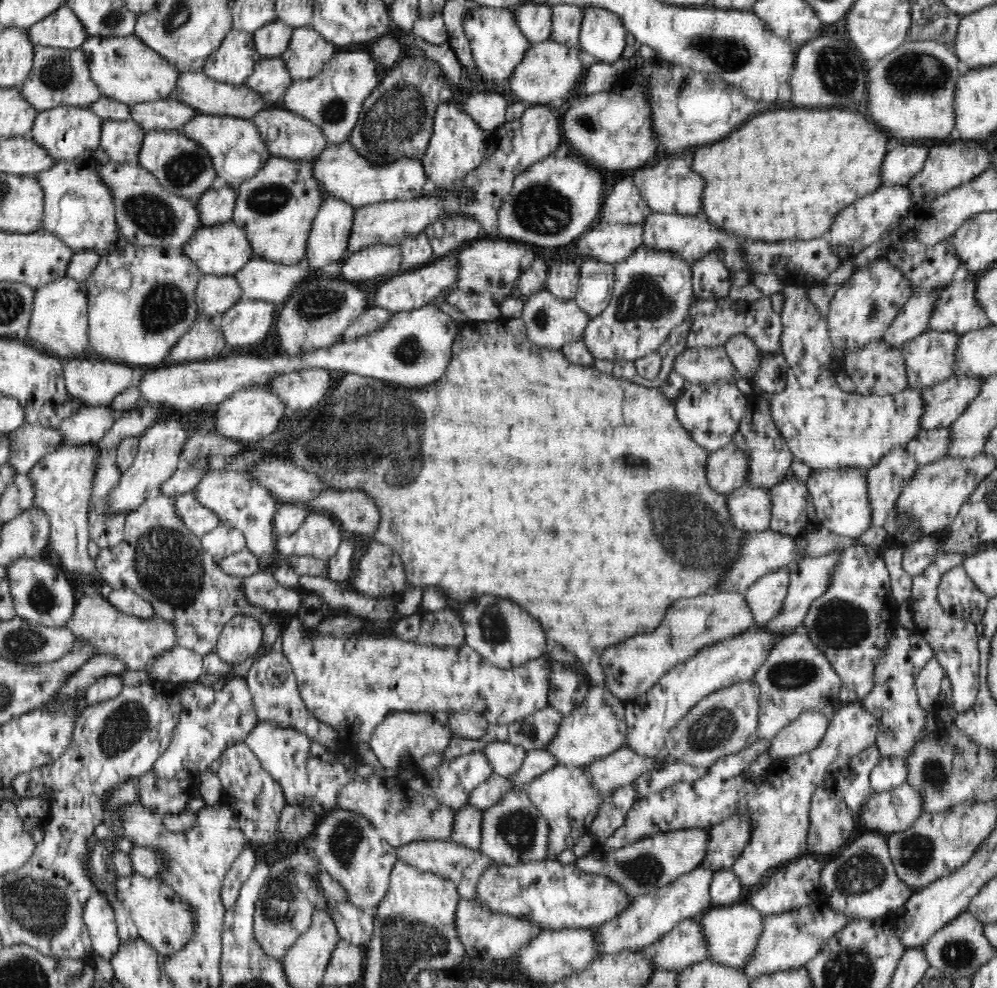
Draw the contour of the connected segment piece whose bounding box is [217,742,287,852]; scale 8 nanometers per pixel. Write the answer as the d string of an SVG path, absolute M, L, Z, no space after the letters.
M245 742L230 744L223 750L217 775L223 788L221 804L234 809L247 844L252 845L252 848L266 846L272 852L276 838L280 838L277 829L279 812L287 802L280 783L264 770L260 759L256 758Z

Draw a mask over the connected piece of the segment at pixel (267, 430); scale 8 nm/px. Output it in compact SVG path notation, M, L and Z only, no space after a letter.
M260 385L251 389L242 389L231 394L226 400L215 406L214 431L208 434L216 434L242 443L253 443L263 436L271 435L278 430L288 412L284 410L282 399L270 391L270 387Z

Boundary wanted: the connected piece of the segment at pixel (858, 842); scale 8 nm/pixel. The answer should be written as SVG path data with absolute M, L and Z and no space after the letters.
M878 832L860 835L842 850L842 854L824 865L820 872L820 884L832 910L846 915L849 920L877 919L894 913L914 893L896 875L886 835Z

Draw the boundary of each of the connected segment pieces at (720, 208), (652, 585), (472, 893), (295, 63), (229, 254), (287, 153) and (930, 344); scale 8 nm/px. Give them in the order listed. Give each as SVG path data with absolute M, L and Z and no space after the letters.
M792 108L792 110L776 110L776 112L766 112L766 114L754 116L756 118L751 117L744 126L740 126L736 132L732 132L728 136L728 140L724 138L722 142L716 142L714 146L702 146L700 150L692 152L692 156L690 156L692 171L704 180L704 194L701 197L702 215L721 231L738 236L746 242L780 243L790 239L812 240L820 238L828 233L840 210L850 206L854 200L873 193L882 185L881 165L889 140L884 136L884 132L880 132L880 127L876 127L876 124L872 124L860 112L856 114L856 112L848 112L848 110L840 110L840 108L808 112L808 108Z
M501 316L494 321L464 323L454 339L444 376L424 388L412 389L359 374L344 374L332 396L309 410L310 426L288 446L286 456L290 458L288 462L316 475L324 483L324 491L362 490L374 500L381 514L374 538L392 548L401 558L408 586L434 587L454 600L471 600L484 594L514 600L528 614L540 620L546 639L556 642L580 661L593 685L603 686L604 667L600 666L600 652L636 634L654 632L660 626L664 612L676 600L718 590L728 566L738 558L746 535L730 523L727 496L714 492L708 486L706 462L709 452L698 446L681 426L676 418L674 402L666 398L660 388L600 372L593 365L572 363L561 350L535 345L529 339L524 324L521 318L510 320Z
M452 840L408 842L408 844L396 848L396 856L397 860L411 864L422 872L433 872L438 876L452 880L456 885L459 896L468 900L473 900L476 897L476 884L480 880L480 874L484 872L484 868L488 868L488 864L493 862L480 849L472 850L454 843Z
M309 26L293 30L290 45L280 58L293 80L308 80L323 70L335 52L335 46Z
M232 220L219 225L200 227L181 250L200 269L202 275L234 275L253 257L248 237Z
M280 107L265 109L256 116L252 116L250 120L258 127L262 140L266 143L271 156L274 157L310 161L328 145L320 127L314 125L312 121Z
M926 329L901 346L908 387L936 386L953 375L956 364L956 342L960 335Z

